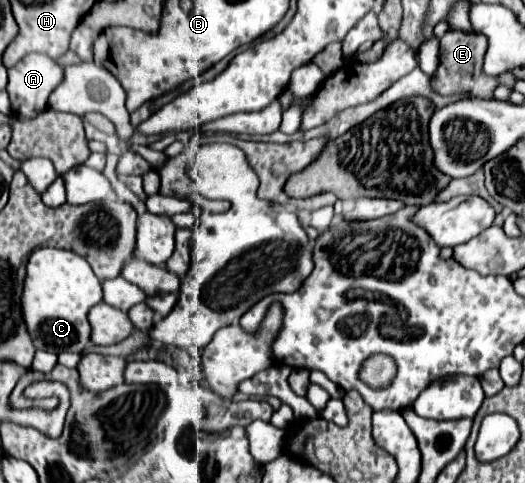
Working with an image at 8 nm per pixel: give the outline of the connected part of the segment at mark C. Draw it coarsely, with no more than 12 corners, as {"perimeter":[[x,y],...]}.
{"perimeter":[[37,248],[21,316],[37,350],[77,352],[101,280],[79,254]]}

